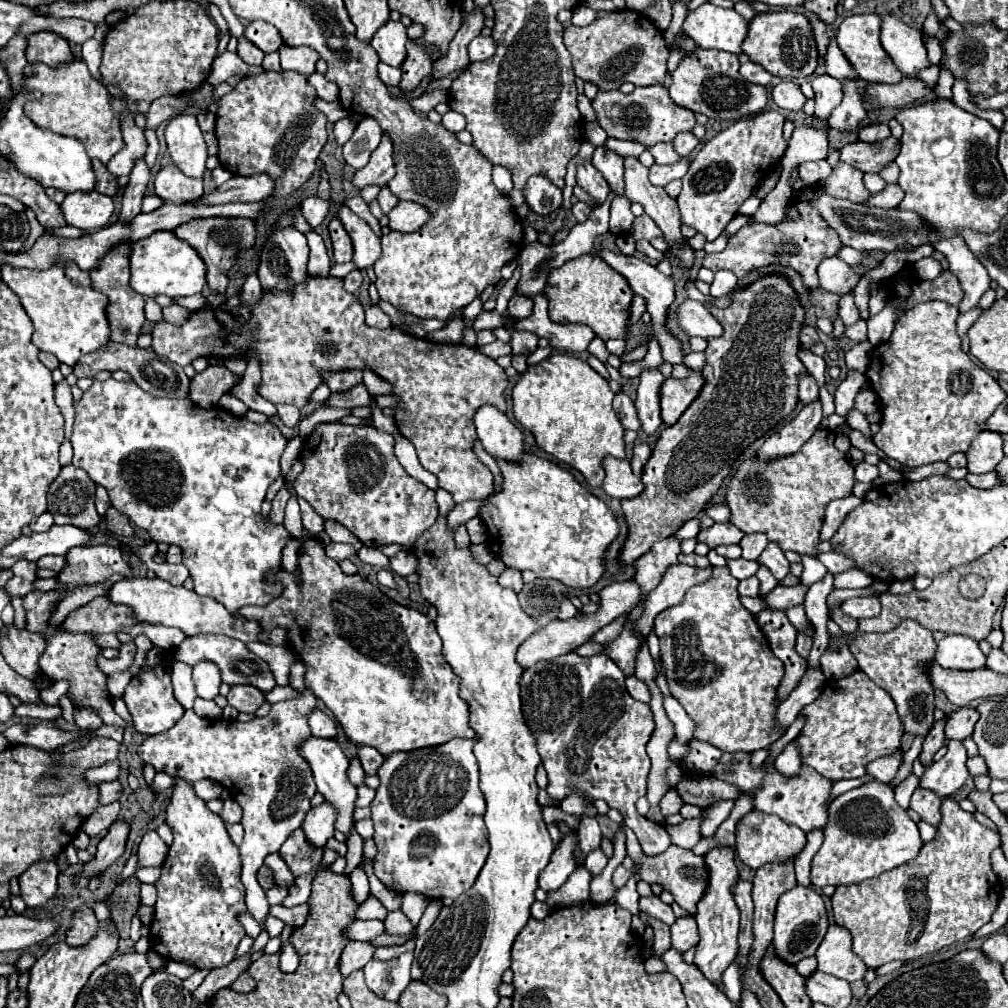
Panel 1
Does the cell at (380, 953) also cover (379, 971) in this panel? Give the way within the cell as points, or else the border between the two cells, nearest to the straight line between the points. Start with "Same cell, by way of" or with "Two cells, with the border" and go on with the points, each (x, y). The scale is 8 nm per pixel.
Two cells, with the border (372, 959), (387, 961), (392, 960), (393, 958), (398, 958), (402, 953), (414, 951)

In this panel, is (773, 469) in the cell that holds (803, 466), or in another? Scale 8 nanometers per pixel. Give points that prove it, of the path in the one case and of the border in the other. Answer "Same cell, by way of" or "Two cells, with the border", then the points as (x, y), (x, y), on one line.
Same cell, by way of (798, 459)

